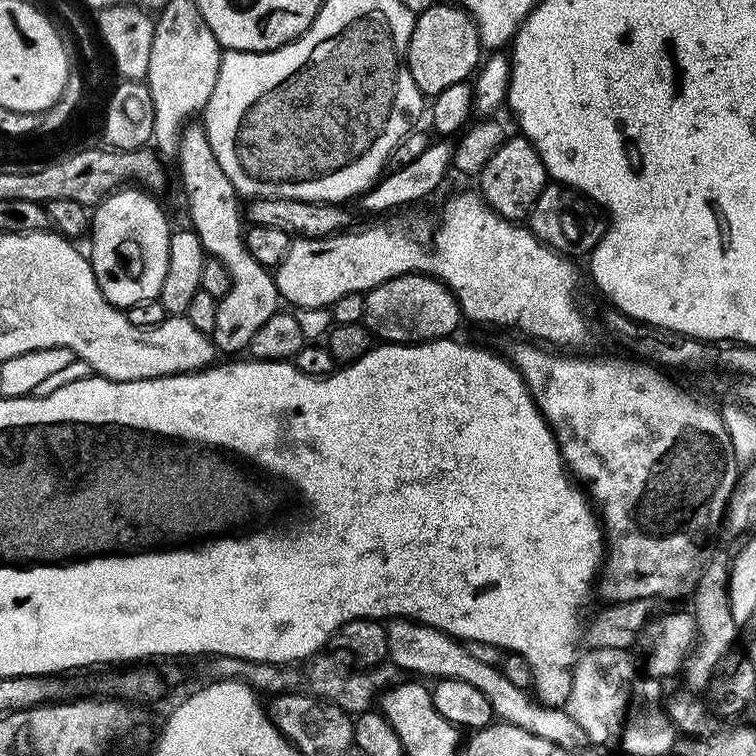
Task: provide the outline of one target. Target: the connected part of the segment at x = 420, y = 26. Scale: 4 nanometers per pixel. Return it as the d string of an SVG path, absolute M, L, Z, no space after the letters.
M434 2L416 16L416 21L412 27L407 59L410 78L414 78L414 86L418 86L421 96L425 98L437 96L442 94L442 90L454 86L454 82L468 80L477 71L482 60L480 52L482 53L480 35L471 14L464 8L459 8L455 2L448 2L448 4Z

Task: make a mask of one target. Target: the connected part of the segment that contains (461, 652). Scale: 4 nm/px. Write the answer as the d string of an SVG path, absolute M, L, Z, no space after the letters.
M403 618L389 619L386 627L388 629L388 660L396 664L401 673L414 672L418 675L415 677L427 678L432 682L437 680L470 682L472 686L482 690L482 694L486 694L486 698L492 707L493 717L499 718L503 723L513 724L522 730L530 730L530 734L538 734L538 738L546 738L546 742L554 742L554 746L562 746L562 750L570 750L574 754L579 753L579 748L589 747L590 741L586 730L582 730L582 726L578 726L578 722L574 722L574 718L570 718L567 710L564 708L551 708L546 702L541 702L537 699L531 691L513 686L506 679L506 674L503 670L494 665L478 662L478 658L474 658L474 654L470 654L467 647L456 637L447 636L446 633L425 624L420 624L416 620L405 620Z

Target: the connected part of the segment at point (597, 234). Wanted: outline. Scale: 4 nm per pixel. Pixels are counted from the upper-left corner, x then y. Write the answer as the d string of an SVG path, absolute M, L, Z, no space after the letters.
M549 182L545 184L542 194L538 194L526 217L526 224L543 244L561 256L577 258L576 256L587 257L599 246L606 231L606 216L593 201L576 189L559 182Z

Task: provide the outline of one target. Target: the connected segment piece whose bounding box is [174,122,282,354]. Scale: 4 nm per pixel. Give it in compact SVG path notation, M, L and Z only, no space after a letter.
M185 123L174 158L176 162L180 162L180 180L189 188L187 223L198 234L205 253L220 260L230 278L229 290L216 302L218 314L211 334L212 345L220 354L243 353L254 334L258 334L258 329L281 307L276 277L269 269L254 262L250 250L244 244L246 224L242 219L241 201L236 187L230 182L230 178L226 178L222 166L218 166L218 158L214 158L214 150L210 146L208 131L203 123Z

